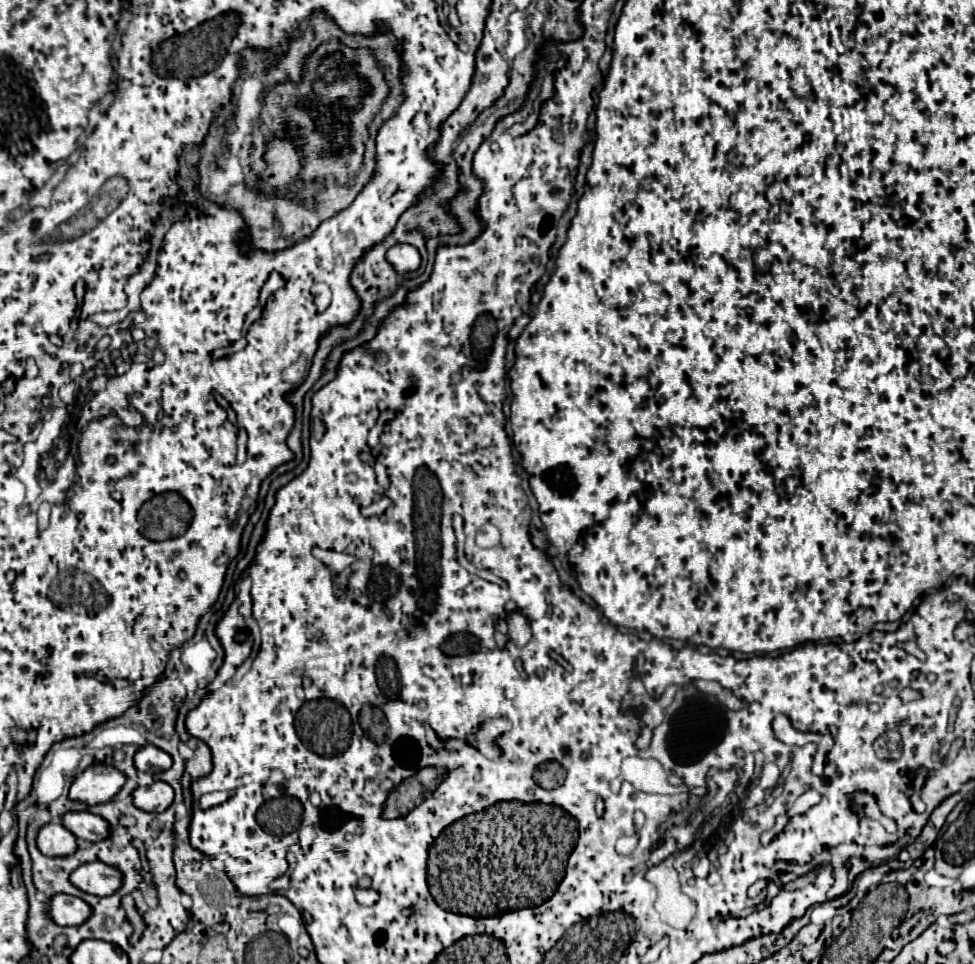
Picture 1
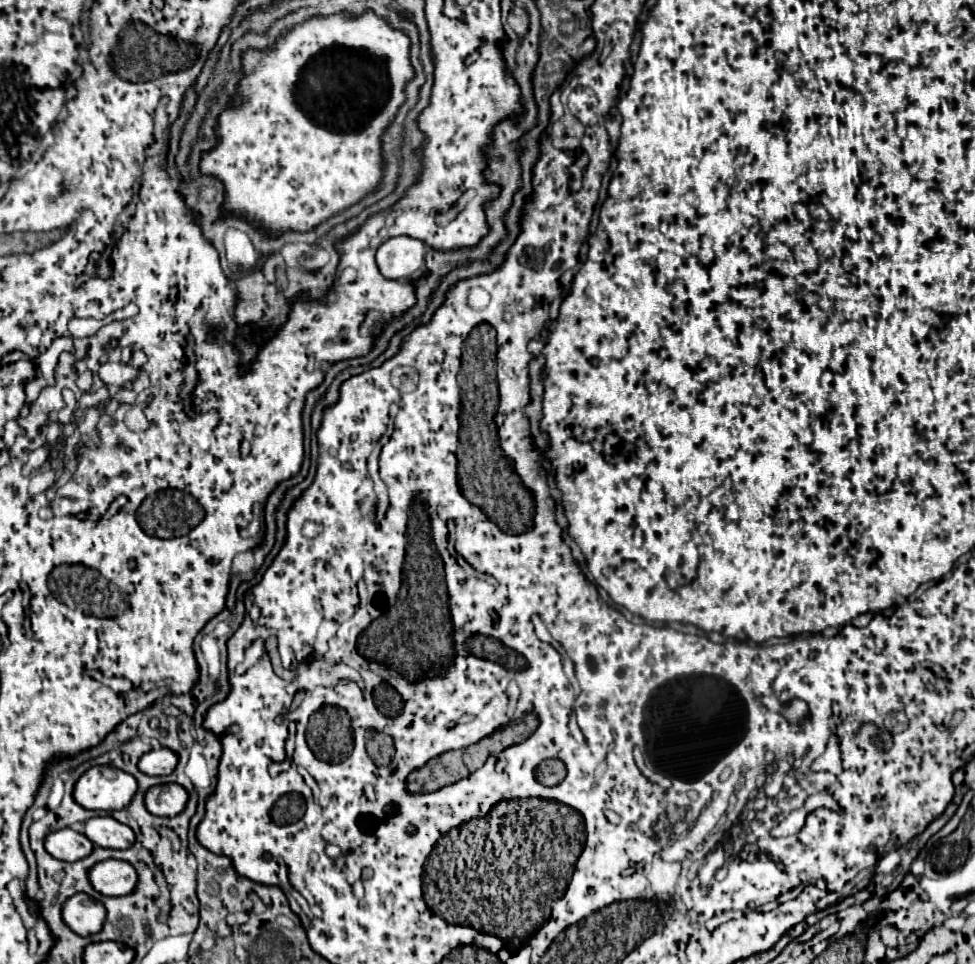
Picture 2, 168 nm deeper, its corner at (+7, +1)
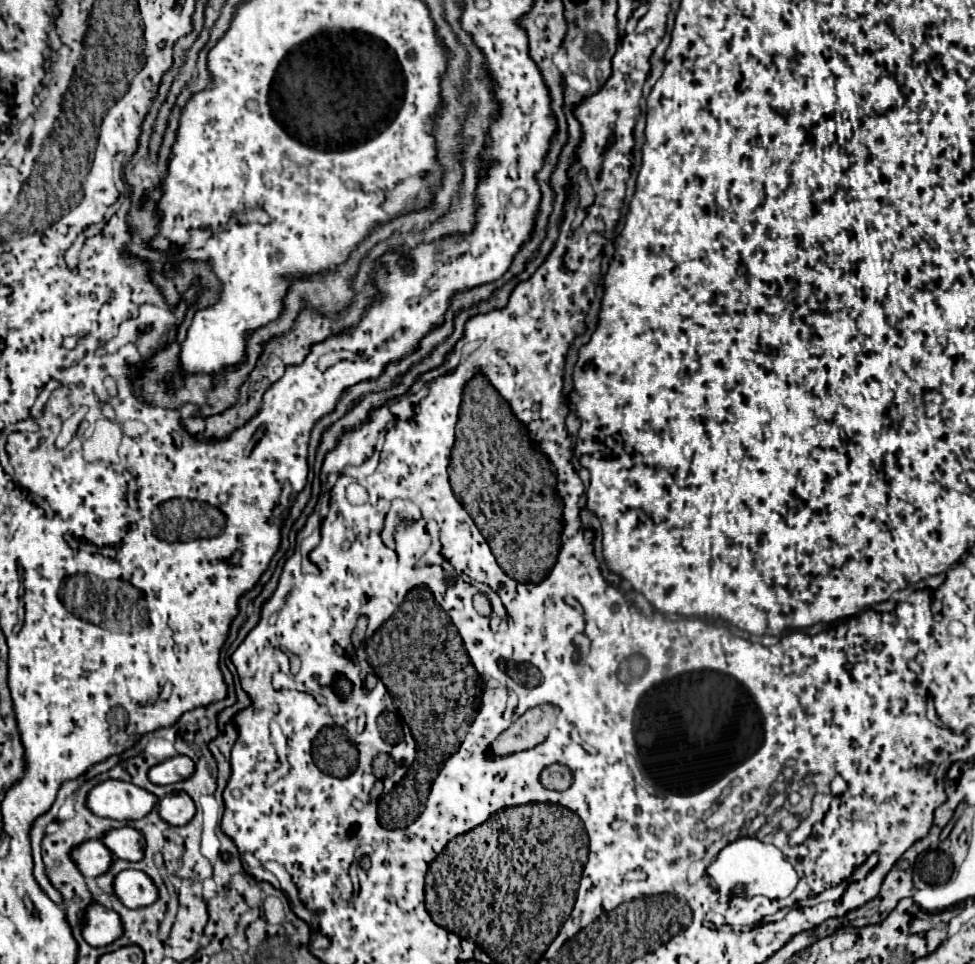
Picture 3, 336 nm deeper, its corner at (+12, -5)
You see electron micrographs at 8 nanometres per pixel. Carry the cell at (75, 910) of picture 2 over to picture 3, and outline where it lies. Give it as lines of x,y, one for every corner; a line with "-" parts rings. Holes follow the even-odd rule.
92,903
86,911
82,935
92,947
106,947
122,937
122,919
116,911
106,909
102,903

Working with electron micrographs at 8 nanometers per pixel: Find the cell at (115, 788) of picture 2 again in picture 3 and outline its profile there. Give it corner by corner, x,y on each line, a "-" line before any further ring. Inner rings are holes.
106,781
88,795
88,809
100,817
118,821
136,821
146,817
158,805
158,797
142,787
124,781

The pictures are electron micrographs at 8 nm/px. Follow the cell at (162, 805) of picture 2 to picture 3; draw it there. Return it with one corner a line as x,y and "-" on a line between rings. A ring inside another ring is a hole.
172,793
172,795
166,795
160,799
158,813
170,825
186,825
188,821
192,821
192,817
196,813
196,805
190,799
190,795

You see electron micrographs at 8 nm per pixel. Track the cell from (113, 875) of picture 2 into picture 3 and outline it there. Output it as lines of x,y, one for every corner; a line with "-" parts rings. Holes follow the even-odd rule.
136,869
122,871
114,881
114,891
128,909
140,909
152,905
158,899
158,887
154,881

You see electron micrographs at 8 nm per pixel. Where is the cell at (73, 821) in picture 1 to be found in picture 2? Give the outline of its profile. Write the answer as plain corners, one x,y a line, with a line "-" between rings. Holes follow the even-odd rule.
113,817
87,819
87,823
83,823
83,835
87,835
93,845
109,849
127,849
135,841
133,831

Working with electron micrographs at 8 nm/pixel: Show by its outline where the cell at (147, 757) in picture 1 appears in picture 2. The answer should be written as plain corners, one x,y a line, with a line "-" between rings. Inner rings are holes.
165,747
151,749
139,759
139,771
145,775
169,775
177,765
177,755

